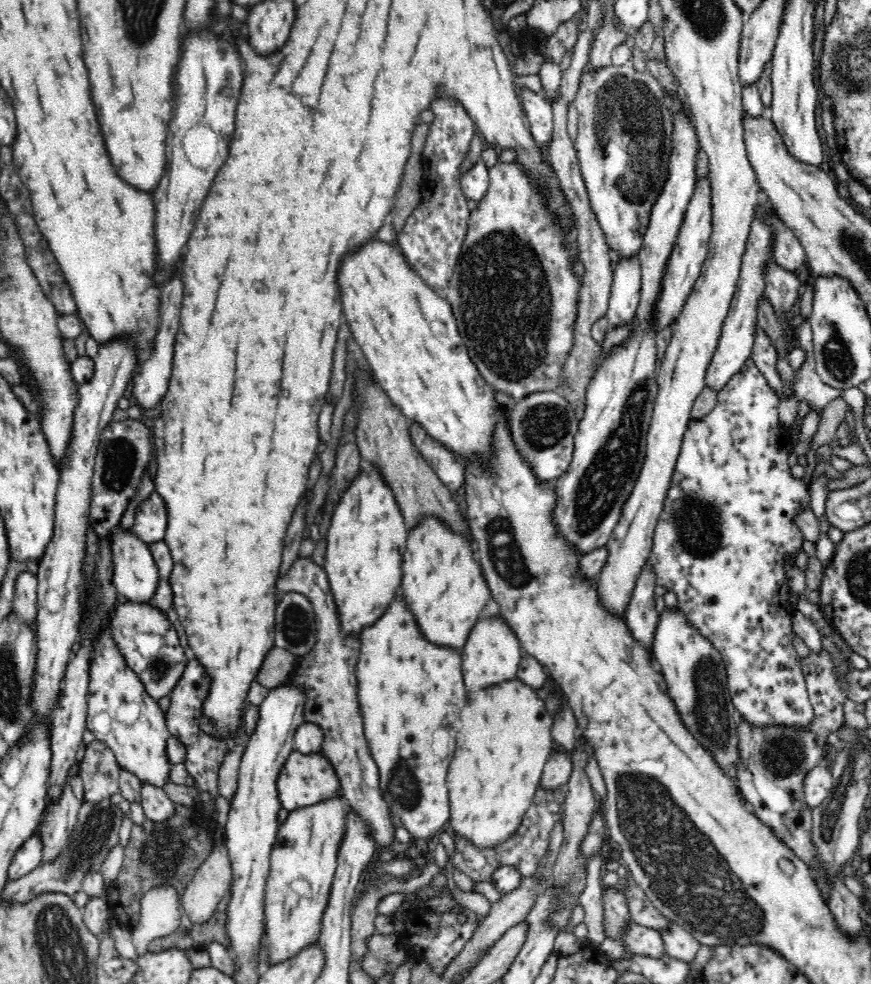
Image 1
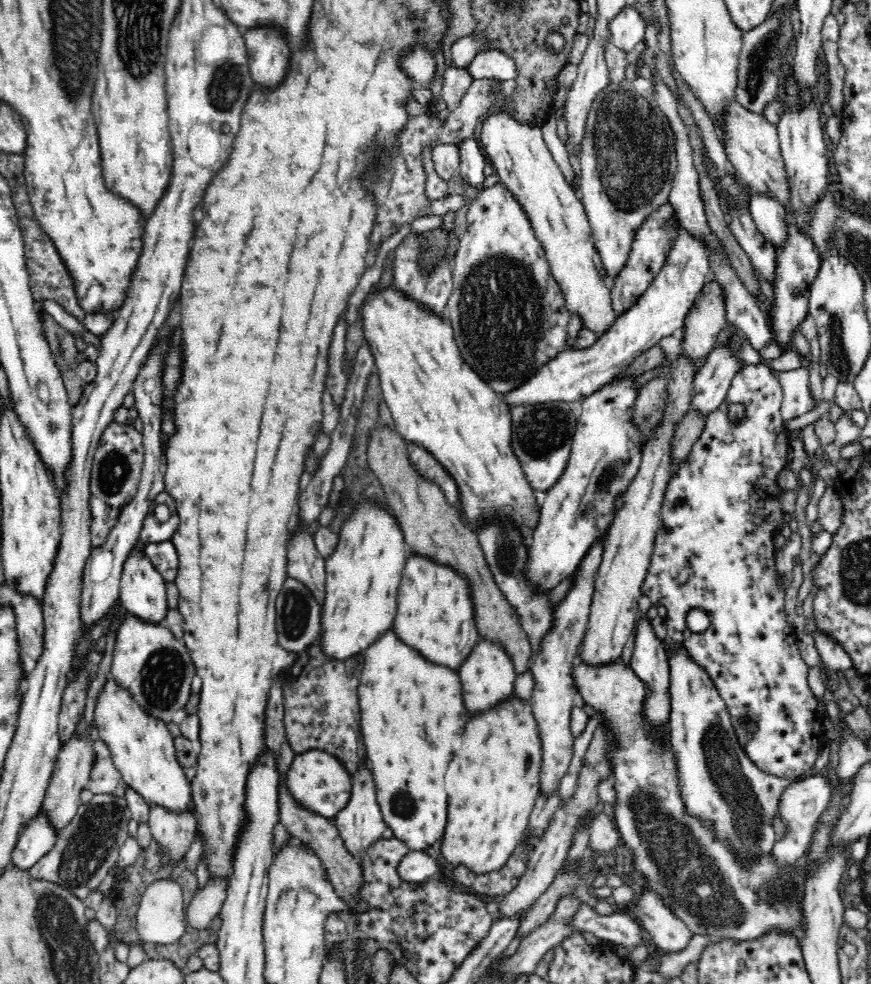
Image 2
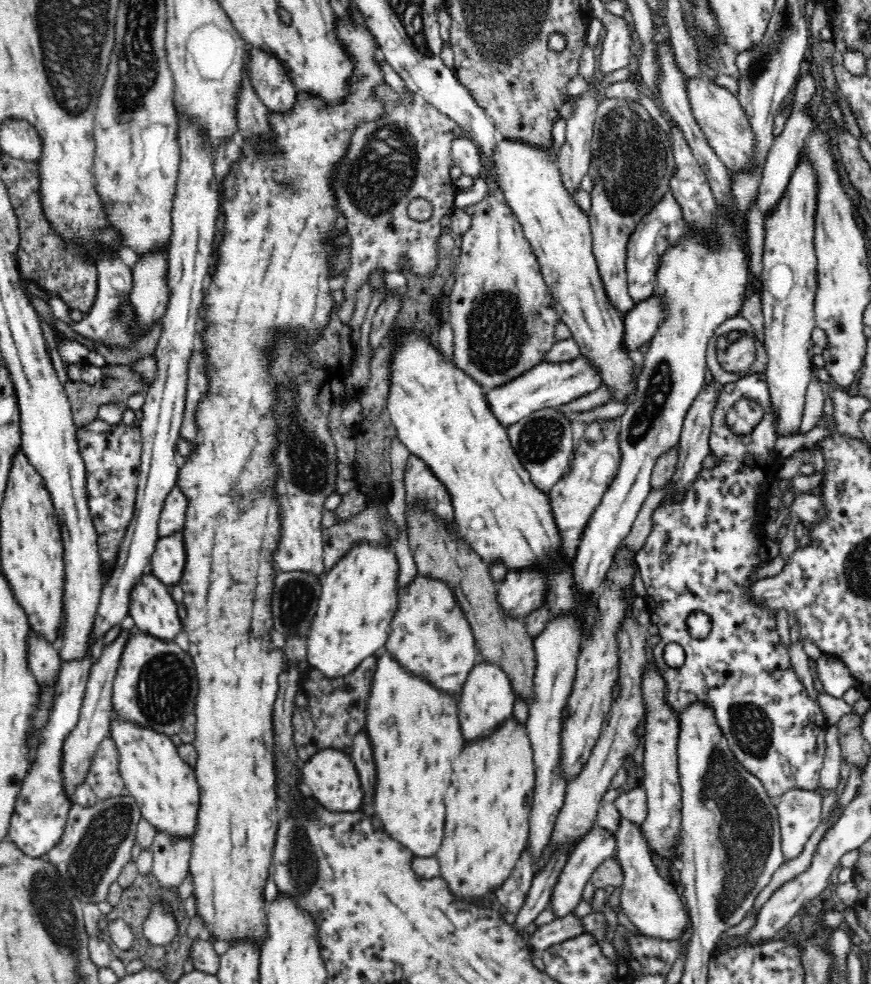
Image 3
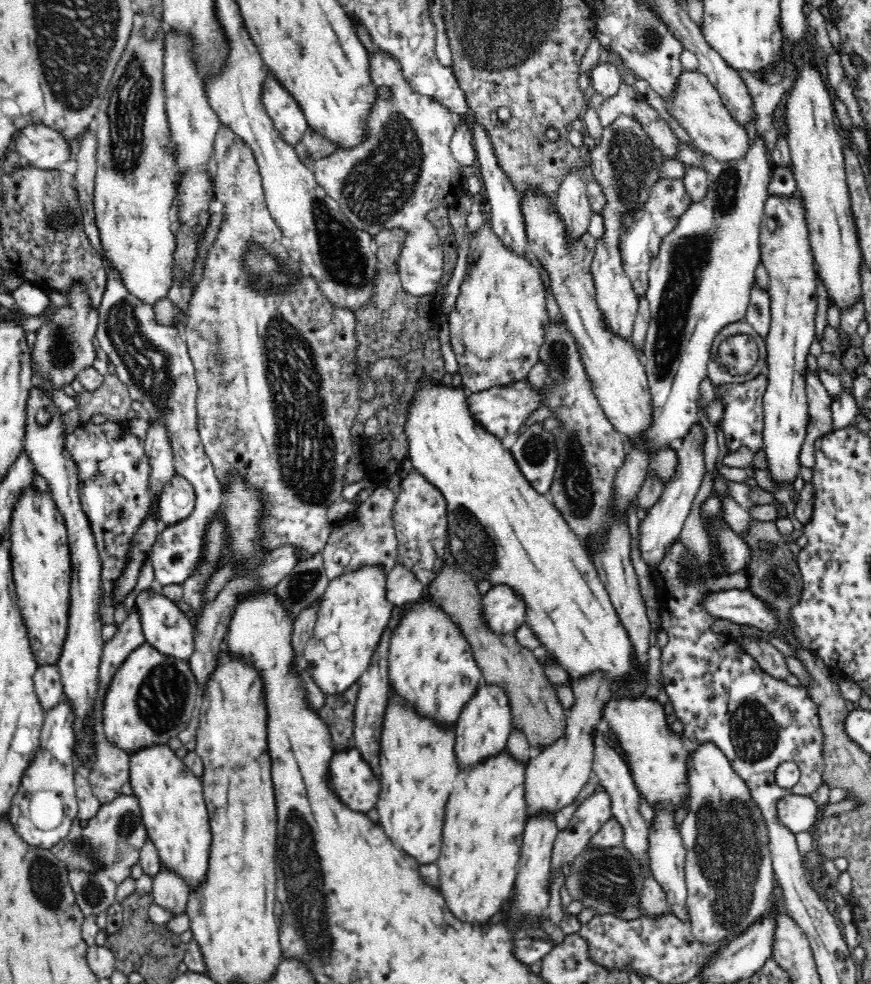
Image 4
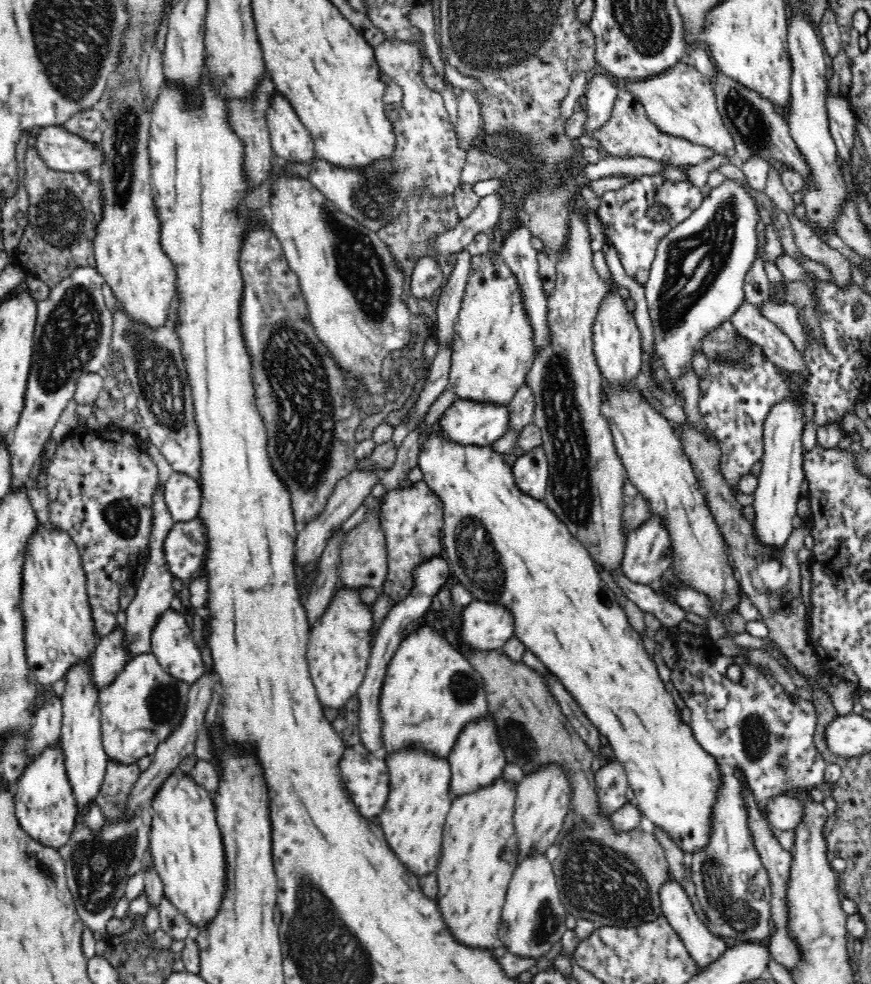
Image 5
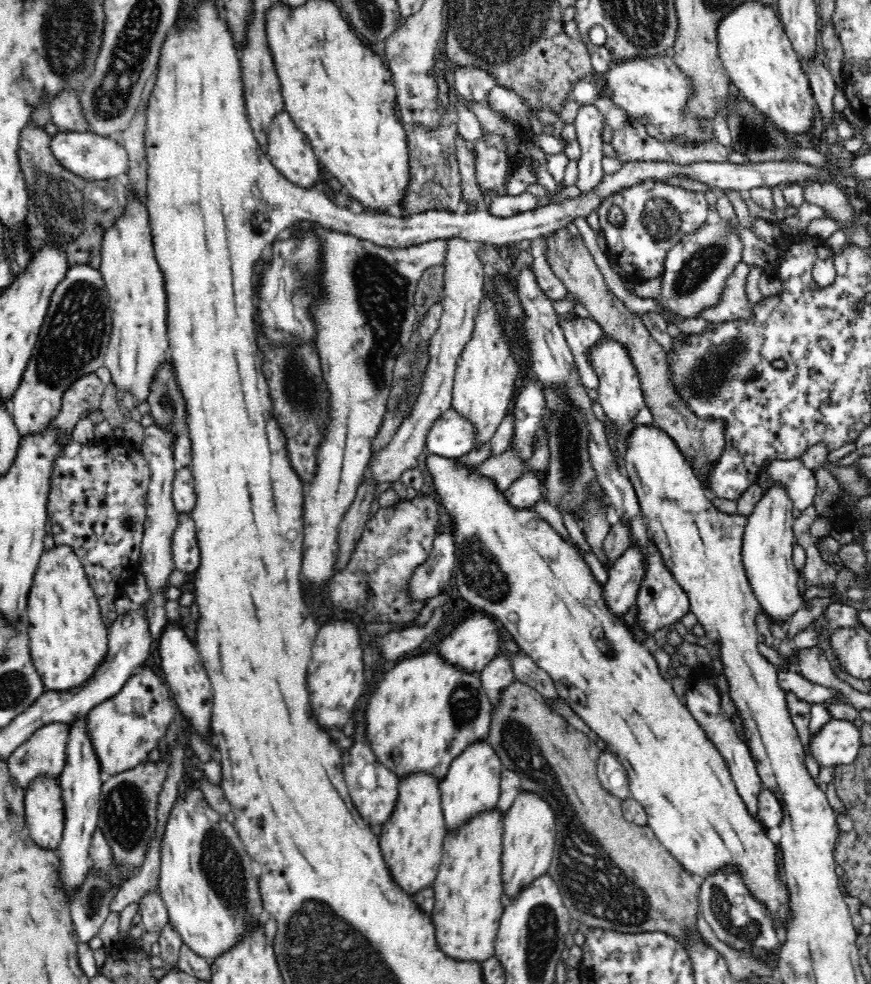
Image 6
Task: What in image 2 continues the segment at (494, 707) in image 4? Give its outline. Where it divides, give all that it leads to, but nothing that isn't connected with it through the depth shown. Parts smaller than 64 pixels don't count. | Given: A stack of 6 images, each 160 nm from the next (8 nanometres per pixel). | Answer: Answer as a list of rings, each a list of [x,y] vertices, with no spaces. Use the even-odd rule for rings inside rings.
[[[481,637],[473,647],[468,658],[457,668],[462,680],[464,702],[468,704],[470,712],[476,712],[476,708],[486,708],[488,705],[496,704],[508,695],[512,695],[517,677],[512,658],[500,641]]]

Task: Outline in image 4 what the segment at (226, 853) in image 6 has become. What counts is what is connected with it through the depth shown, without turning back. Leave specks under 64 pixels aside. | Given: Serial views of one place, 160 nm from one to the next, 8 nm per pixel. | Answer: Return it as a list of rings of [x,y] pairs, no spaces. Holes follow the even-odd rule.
[[[156,743],[138,747],[129,754],[129,781],[132,795],[136,797],[147,834],[154,841],[160,855],[161,866],[172,867],[178,875],[184,877],[192,890],[205,876],[208,864],[209,818],[202,781],[178,758],[168,743]]]

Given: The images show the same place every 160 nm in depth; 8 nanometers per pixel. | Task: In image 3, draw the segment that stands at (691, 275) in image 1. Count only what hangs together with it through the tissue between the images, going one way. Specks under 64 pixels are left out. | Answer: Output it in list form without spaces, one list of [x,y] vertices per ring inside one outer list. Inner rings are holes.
[[[655,291],[647,299],[634,304],[630,312],[623,314],[624,332],[621,336],[621,348],[625,354],[637,357],[636,350],[649,345],[658,328],[662,328],[662,324],[669,320],[664,301],[658,294],[660,291]],[[580,355],[569,361],[544,361],[537,364],[519,378],[511,380],[502,387],[486,390],[488,405],[498,419],[506,425],[514,424],[522,417],[540,410],[542,407],[560,407],[578,400],[580,396],[594,392],[602,386],[602,371],[590,361],[588,355]]]

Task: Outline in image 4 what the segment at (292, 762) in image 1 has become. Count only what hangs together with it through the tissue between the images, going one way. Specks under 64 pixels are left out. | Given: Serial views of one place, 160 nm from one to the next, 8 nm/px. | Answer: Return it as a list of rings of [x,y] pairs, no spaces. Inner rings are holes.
[[[353,747],[334,752],[327,764],[327,786],[350,810],[368,812],[378,800],[379,779]]]

